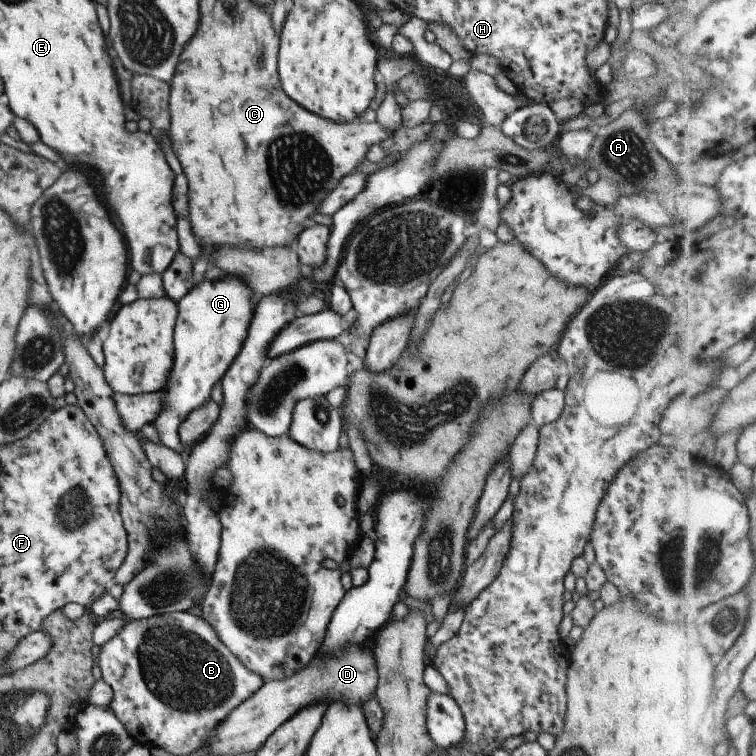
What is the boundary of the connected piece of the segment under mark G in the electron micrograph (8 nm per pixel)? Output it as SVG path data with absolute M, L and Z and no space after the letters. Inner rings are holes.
M225 278L225 280L219 280L219 282L207 282L205 280L205 282L193 286L192 290L176 303L177 317L172 333L173 357L171 369L160 389L162 395L160 410L152 421L159 443L175 453L183 454L182 447L181 452L179 452L177 440L179 422L209 400L209 392L211 392L213 384L217 384L221 380L221 376L225 374L231 360L235 358L235 354L241 348L241 342L245 338L245 330L247 330L247 324L249 324L249 318L251 318L251 308L247 306L249 296L251 294L249 294L249 290L243 282L239 282L237 278Z

